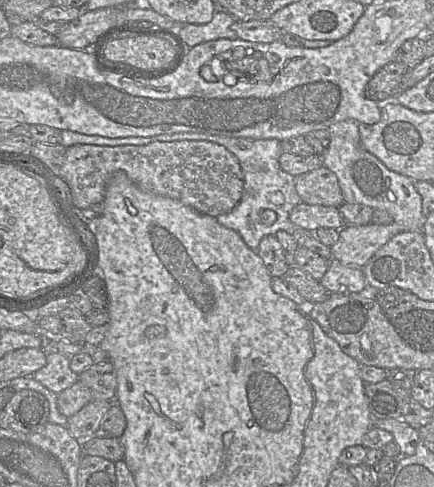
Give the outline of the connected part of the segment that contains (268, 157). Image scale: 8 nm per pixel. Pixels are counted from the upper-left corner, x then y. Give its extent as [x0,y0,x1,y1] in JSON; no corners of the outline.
[60,130,301,251]

